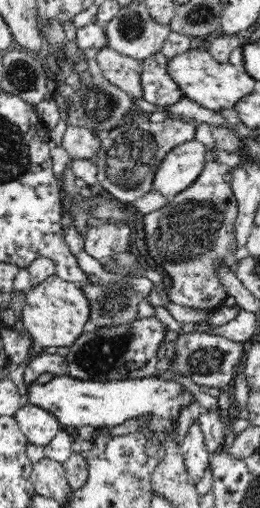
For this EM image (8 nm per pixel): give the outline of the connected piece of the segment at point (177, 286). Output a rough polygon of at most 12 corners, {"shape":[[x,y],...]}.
{"shape":[[216,162],[141,217],[171,303],[209,313],[235,274],[237,199]]}

